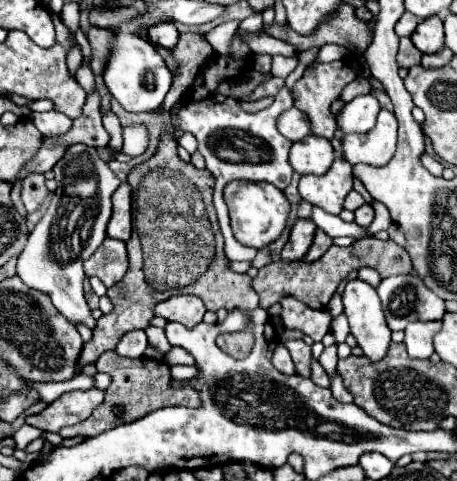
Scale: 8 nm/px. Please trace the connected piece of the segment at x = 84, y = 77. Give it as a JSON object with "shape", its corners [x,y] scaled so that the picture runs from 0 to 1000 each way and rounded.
{"shape":[[[177,135],[177,139],[168,143],[168,173],[173,173],[190,193],[204,189],[204,181],[208,181],[208,164],[204,164],[204,152],[199,152],[195,139]]]}

